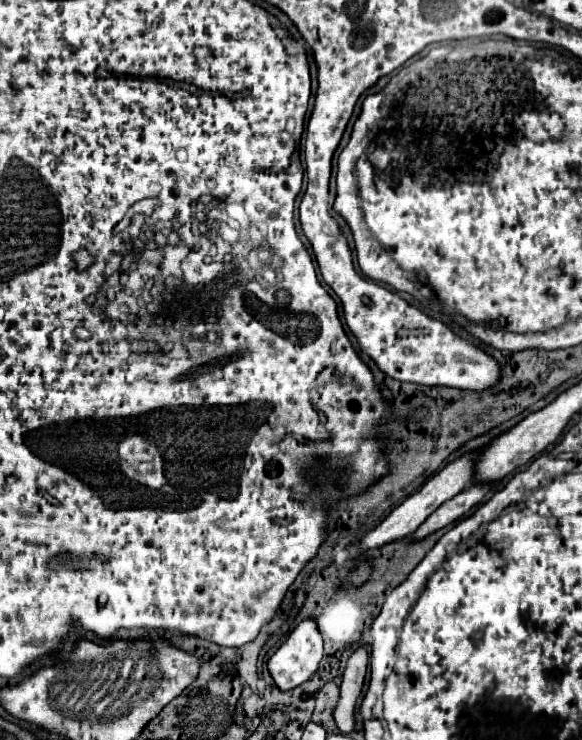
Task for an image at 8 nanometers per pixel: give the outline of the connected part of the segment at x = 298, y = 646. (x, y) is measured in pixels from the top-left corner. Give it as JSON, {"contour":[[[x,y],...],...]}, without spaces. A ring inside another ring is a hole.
{"contour":[[[305,619],[269,659],[269,673],[281,691],[291,691],[317,671],[321,659],[321,633],[313,619]]]}

